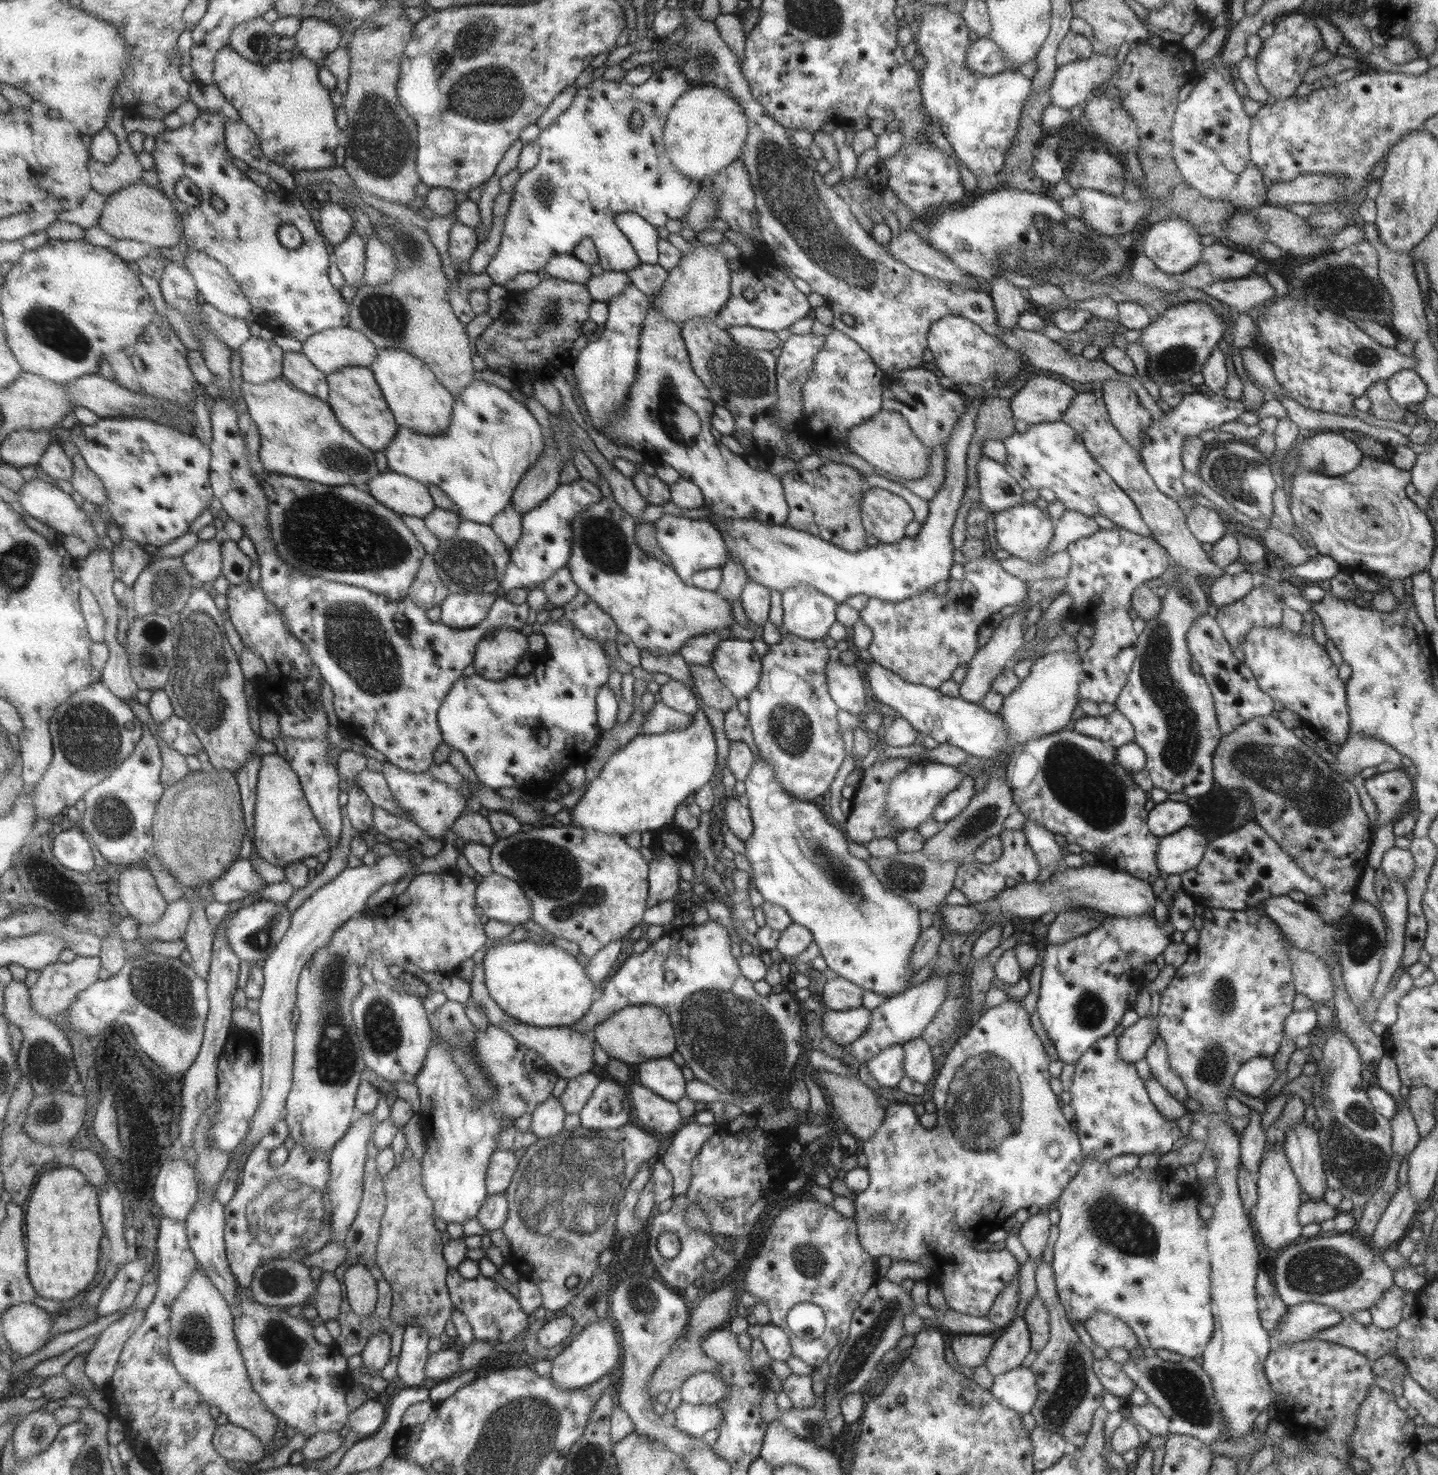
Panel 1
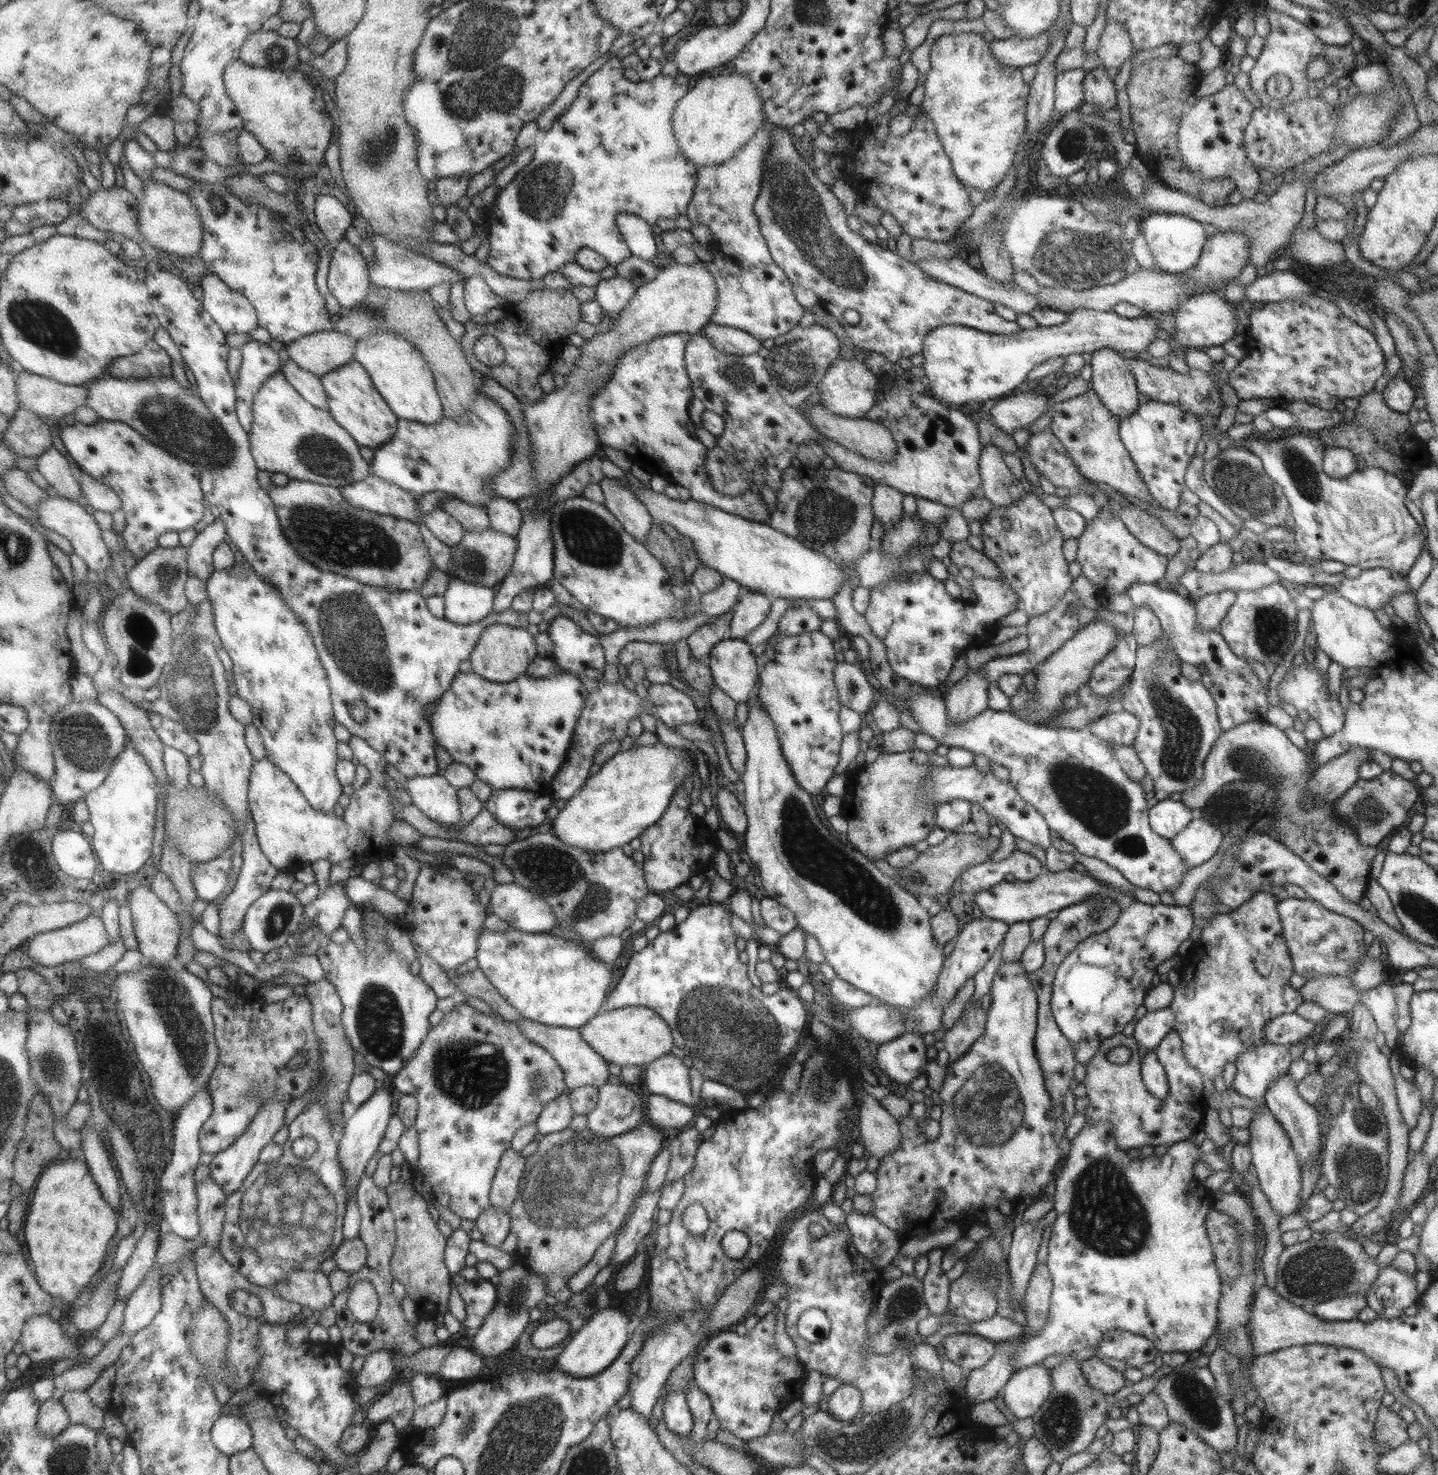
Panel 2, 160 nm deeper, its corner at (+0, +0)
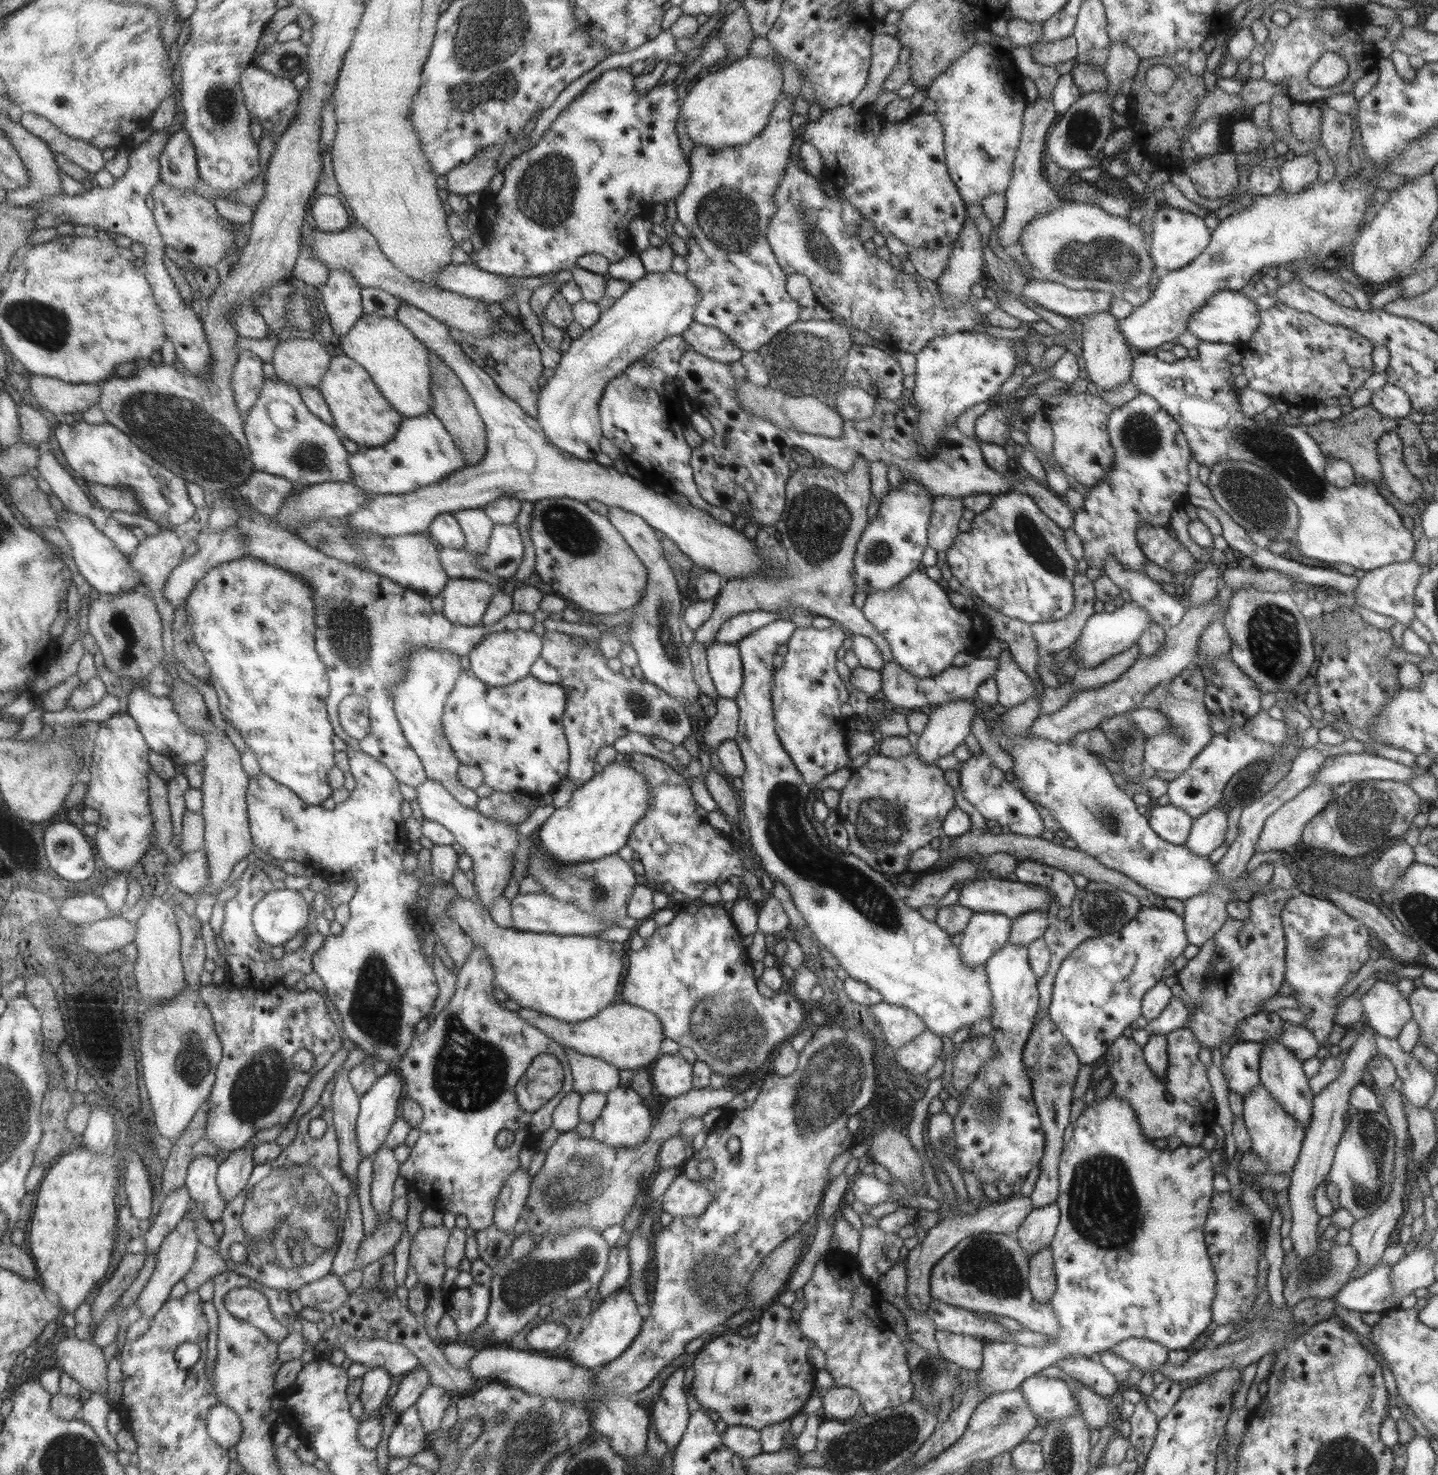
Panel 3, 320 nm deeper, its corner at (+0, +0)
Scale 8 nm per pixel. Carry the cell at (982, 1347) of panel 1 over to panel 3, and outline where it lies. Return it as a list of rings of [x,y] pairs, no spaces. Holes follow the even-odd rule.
[[[936,1330],[935,1341],[939,1355],[959,1368],[976,1371],[981,1366],[985,1341],[971,1336]]]

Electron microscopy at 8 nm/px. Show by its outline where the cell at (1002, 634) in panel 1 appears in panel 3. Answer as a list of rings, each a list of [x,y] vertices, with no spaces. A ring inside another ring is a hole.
[[[957,698],[945,702],[933,709],[928,714],[928,721],[917,739],[917,744],[913,746],[916,756],[925,764],[936,764],[941,756],[952,754],[956,746],[963,743],[966,734],[969,734],[969,726],[972,716],[975,716],[975,706],[965,698]]]

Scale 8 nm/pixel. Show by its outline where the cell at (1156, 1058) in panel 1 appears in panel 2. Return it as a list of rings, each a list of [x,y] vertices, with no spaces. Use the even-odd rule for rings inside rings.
[[[1171,1029],[1153,1050],[1163,1066],[1168,1082],[1168,1093],[1162,1099],[1155,1098],[1143,1084],[1137,1048],[1133,1037],[1117,1033],[1106,1038],[1099,1045],[1097,1054],[1085,1064],[1085,1098],[1089,1101],[1088,1107],[1084,1110],[1086,1124],[1109,1122],[1116,1147],[1124,1151],[1147,1144],[1155,1147],[1187,1141],[1193,1132],[1201,1128],[1204,1112],[1208,1108],[1202,1093],[1202,1078],[1185,1060],[1179,1035]],[[1115,1046],[1129,1048],[1130,1057],[1126,1063],[1111,1063],[1105,1057],[1105,1053]]]

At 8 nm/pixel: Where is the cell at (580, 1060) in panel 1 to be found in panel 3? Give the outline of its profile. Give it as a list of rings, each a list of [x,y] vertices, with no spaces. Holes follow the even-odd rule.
[[[562,1046],[562,1049],[565,1051],[568,1060],[572,1087],[575,1092],[581,1094],[585,1094],[586,1092],[607,1094],[610,1090],[619,1086],[619,1069],[615,1068],[615,1066],[611,1066],[612,1064],[600,1058],[579,1054],[568,1048],[568,1046]]]

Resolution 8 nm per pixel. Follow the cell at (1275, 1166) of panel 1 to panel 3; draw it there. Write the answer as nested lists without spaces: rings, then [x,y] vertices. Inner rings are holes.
[[[1259,1084],[1247,1094],[1244,1094],[1241,1117],[1251,1139],[1251,1149],[1262,1161],[1267,1162],[1267,1172],[1285,1174],[1290,1172],[1300,1153],[1300,1146],[1304,1137],[1304,1128],[1292,1119],[1282,1106],[1272,1097],[1264,1086]]]

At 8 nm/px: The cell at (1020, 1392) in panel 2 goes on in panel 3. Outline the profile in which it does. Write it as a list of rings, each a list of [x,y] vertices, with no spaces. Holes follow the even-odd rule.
[[[1036,1373],[1026,1378],[1017,1389],[1023,1393],[1027,1406],[1037,1418],[1046,1421],[1065,1419],[1080,1410],[1067,1381]]]

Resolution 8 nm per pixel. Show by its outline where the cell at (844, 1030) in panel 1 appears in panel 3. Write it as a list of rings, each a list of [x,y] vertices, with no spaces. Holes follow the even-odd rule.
[[[881,1001],[870,1006],[870,1011],[881,1026],[885,1040],[893,1048],[907,1044],[926,1029],[921,1018],[903,1007]]]

